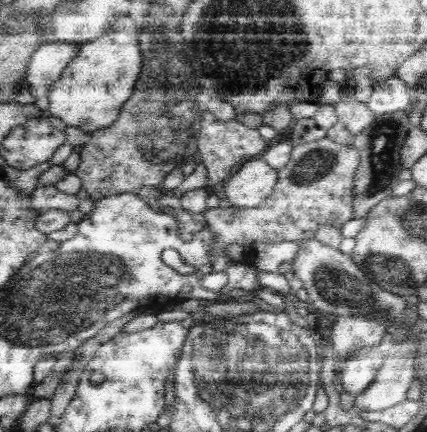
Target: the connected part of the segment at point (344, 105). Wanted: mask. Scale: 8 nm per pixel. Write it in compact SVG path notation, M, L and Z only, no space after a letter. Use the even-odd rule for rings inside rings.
M351 95L342 96L334 105L339 121L349 130L351 135L362 132L376 117L367 104L358 102Z

